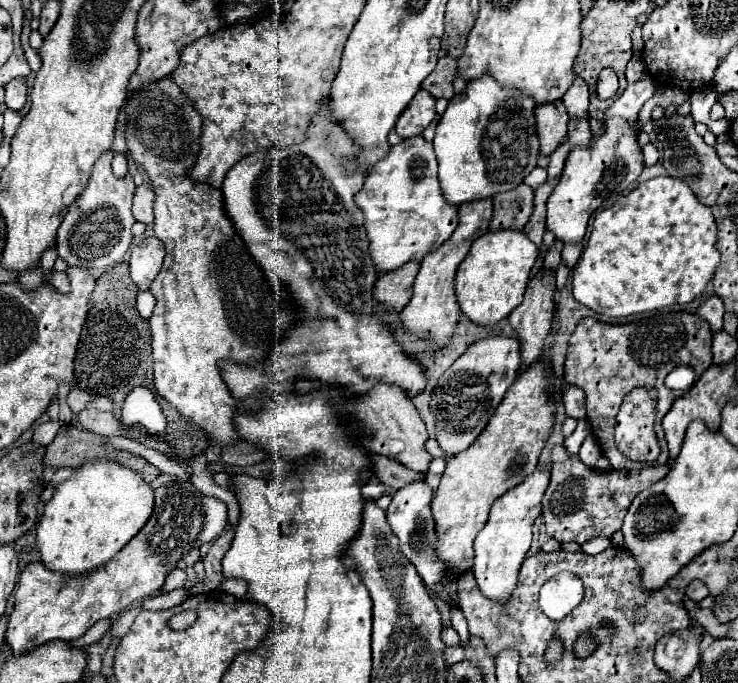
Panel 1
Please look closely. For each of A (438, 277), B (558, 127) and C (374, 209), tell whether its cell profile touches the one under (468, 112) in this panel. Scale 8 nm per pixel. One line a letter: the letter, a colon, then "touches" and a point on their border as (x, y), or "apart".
A: touches (475, 199)
B: touches (536, 129)
C: touches (438, 178)

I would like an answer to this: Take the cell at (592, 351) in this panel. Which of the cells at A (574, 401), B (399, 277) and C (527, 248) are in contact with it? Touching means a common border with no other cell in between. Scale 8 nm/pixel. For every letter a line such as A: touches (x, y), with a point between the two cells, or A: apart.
A: touches (585, 397)
B: apart
C: apart

